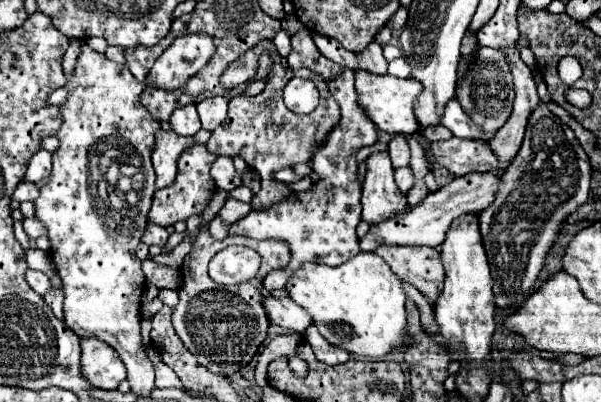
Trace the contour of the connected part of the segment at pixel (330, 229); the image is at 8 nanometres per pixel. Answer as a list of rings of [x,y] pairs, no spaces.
[[[299,29],[291,37],[291,53],[287,57],[291,69],[309,67],[315,73],[319,73],[333,97],[337,99],[341,107],[341,121],[327,137],[325,145],[313,155],[311,169],[319,175],[319,181],[313,183],[311,191],[307,193],[293,193],[295,199],[285,200],[277,205],[271,205],[263,211],[251,211],[247,217],[239,219],[231,225],[229,235],[249,235],[253,239],[283,239],[291,247],[291,261],[281,271],[271,271],[263,285],[267,291],[273,289],[285,289],[287,281],[291,279],[291,273],[295,269],[301,269],[305,263],[323,263],[323,265],[343,265],[353,255],[359,253],[359,237],[355,235],[355,229],[361,221],[361,183],[357,179],[357,149],[365,145],[373,145],[377,141],[377,131],[373,121],[369,121],[367,113],[359,105],[359,93],[355,89],[355,71],[345,69],[341,65],[335,65],[327,57],[315,49],[313,33],[309,29]]]

